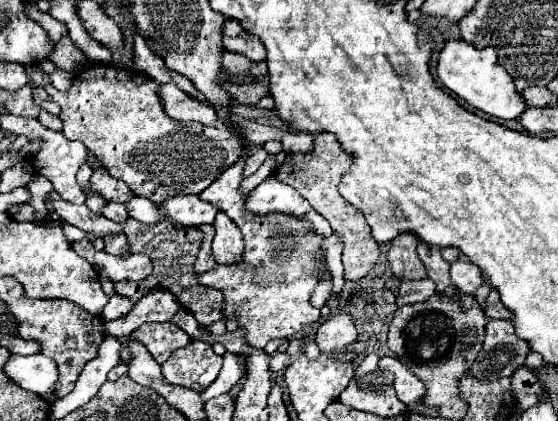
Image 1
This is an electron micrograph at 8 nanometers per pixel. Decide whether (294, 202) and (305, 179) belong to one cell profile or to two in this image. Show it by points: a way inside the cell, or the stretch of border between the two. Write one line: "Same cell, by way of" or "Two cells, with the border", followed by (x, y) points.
Two cells, with the border (272, 175), (276, 176), (277, 180), (282, 181), (282, 183), (296, 188), (308, 200), (308, 203), (329, 221), (333, 232)

